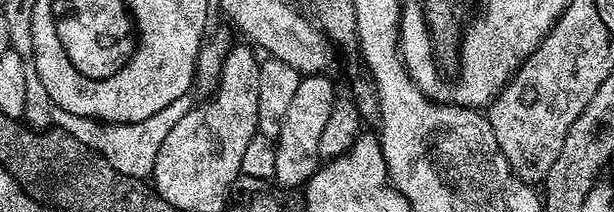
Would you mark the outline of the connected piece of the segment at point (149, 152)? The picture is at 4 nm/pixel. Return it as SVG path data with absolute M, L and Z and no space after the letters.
M186 97L179 101L171 101L167 109L159 109L155 117L147 117L134 123L103 123L78 115L68 116L68 130L76 139L84 139L88 147L102 155L115 169L126 173L149 173L155 165L155 157L159 157L159 149L167 138L167 133L175 129L175 125L187 112L194 107L192 98Z

